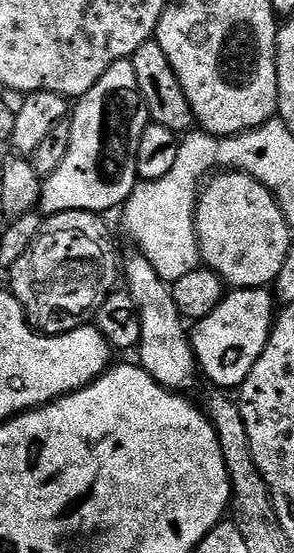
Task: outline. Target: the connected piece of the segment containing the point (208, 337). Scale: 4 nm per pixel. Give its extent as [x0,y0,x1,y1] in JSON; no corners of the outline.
[192,288,276,390]

